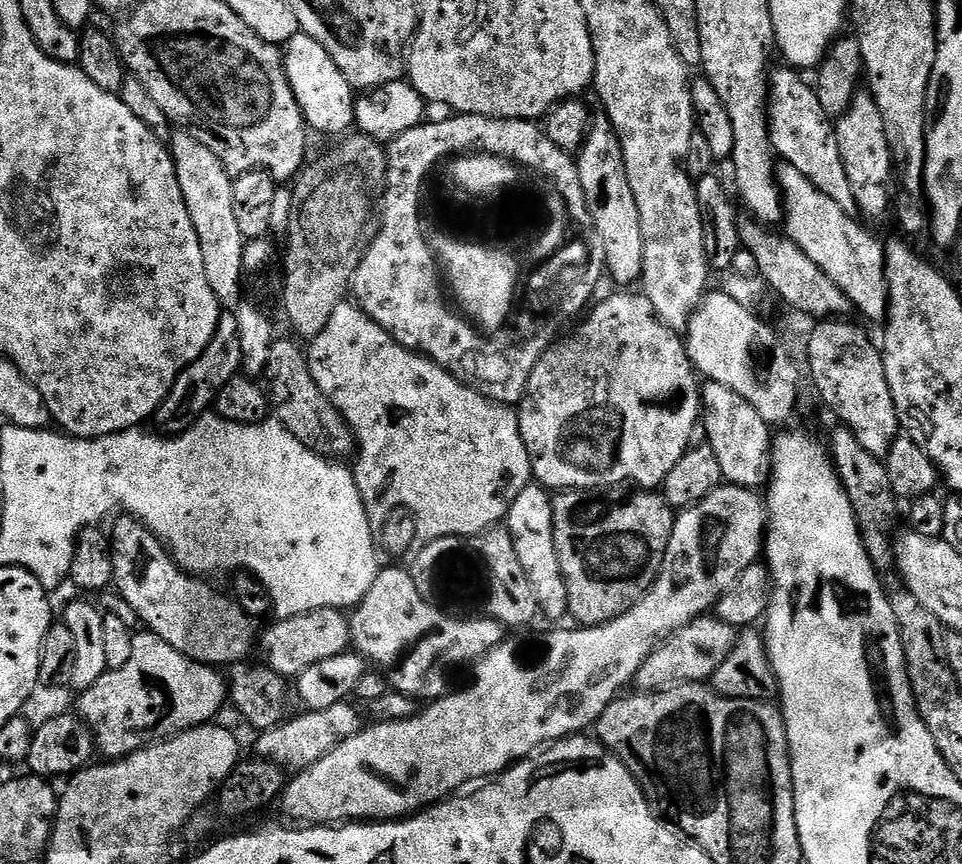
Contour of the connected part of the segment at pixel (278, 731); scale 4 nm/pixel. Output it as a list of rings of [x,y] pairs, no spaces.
[[[348,700],[338,702],[334,706],[326,706],[326,710],[301,711],[301,716],[293,715],[269,732],[260,732],[256,740],[256,748],[260,751],[257,753],[263,759],[274,760],[288,770],[309,768],[326,754],[330,754],[330,750],[342,746],[346,738],[354,738],[354,734],[363,730],[366,726],[366,716],[361,709],[360,712]]]

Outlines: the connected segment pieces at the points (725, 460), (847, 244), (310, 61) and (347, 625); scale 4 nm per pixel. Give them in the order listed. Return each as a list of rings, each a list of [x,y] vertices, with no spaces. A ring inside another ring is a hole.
[[[707,381],[702,388],[702,432],[708,435],[707,447],[718,454],[718,464],[722,466],[724,480],[729,485],[760,490],[760,487],[763,489],[769,483],[774,436],[773,433],[768,433],[771,432],[770,425],[762,418],[762,414],[758,414],[758,410],[754,410],[754,406],[746,398],[742,398],[742,394],[736,394],[734,390],[730,390],[730,386],[722,386],[722,382]]]
[[[781,163],[776,169],[776,183],[779,184],[781,193],[784,197],[784,219],[788,224],[789,230],[786,231],[787,239],[793,240],[794,243],[806,254],[806,258],[814,262],[820,270],[836,286],[852,299],[855,309],[864,314],[868,320],[887,321],[888,319],[888,283],[884,273],[884,253],[885,245],[879,244],[866,229],[860,224],[855,224],[853,217],[844,212],[838,202],[822,192],[801,171],[796,170],[793,165]]]
[[[297,38],[288,43],[285,51],[288,53],[282,61],[288,85],[292,87],[294,98],[302,110],[305,125],[313,133],[321,132],[324,136],[343,137],[353,131],[356,123],[357,97],[352,85],[340,73],[334,61],[326,55],[311,56],[312,51],[313,45],[307,39]]]
[[[319,608],[303,612],[297,616],[291,616],[285,620],[277,619],[268,629],[263,629],[260,640],[260,648],[264,650],[263,663],[269,668],[275,669],[286,678],[299,676],[302,670],[314,666],[314,662],[326,662],[326,658],[334,658],[338,654],[349,651],[352,638],[352,625],[349,617],[339,608]]]

